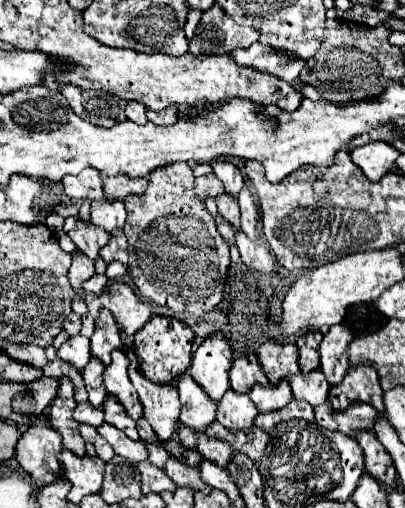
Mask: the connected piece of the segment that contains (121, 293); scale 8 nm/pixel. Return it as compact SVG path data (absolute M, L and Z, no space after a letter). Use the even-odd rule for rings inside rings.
M112 281L98 297L96 293L86 293L84 299L94 319L98 317L98 309L106 307L112 311L116 323L126 329L128 335L134 335L152 317L152 307L144 299L140 299L134 289L130 289L130 285L122 281Z

